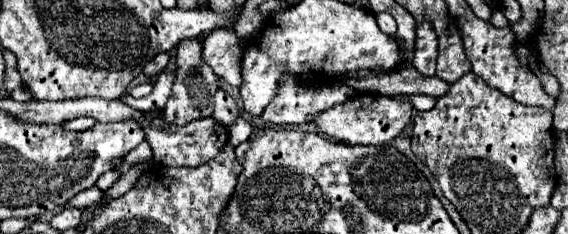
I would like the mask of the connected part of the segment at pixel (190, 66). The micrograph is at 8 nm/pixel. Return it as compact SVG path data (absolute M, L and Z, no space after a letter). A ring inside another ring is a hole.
M185 38L177 44L177 70L175 70L175 80L173 80L173 92L165 104L163 110L163 120L175 126L185 126L193 120L205 118L213 114L213 96L219 88L219 76L209 68L209 64L203 62L203 42L201 38Z

